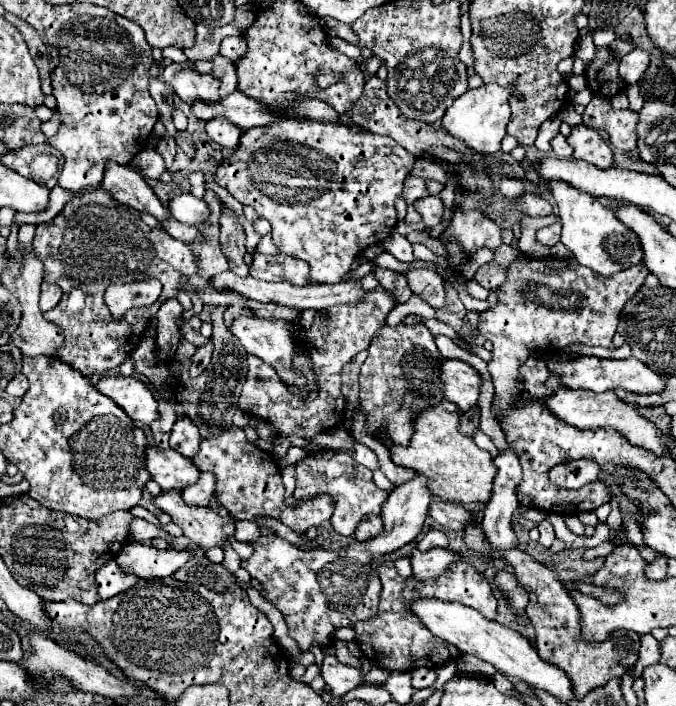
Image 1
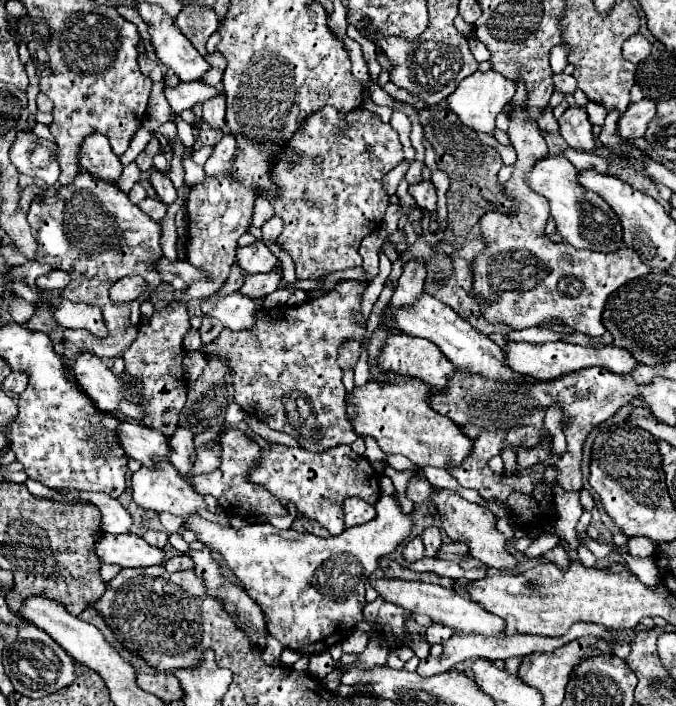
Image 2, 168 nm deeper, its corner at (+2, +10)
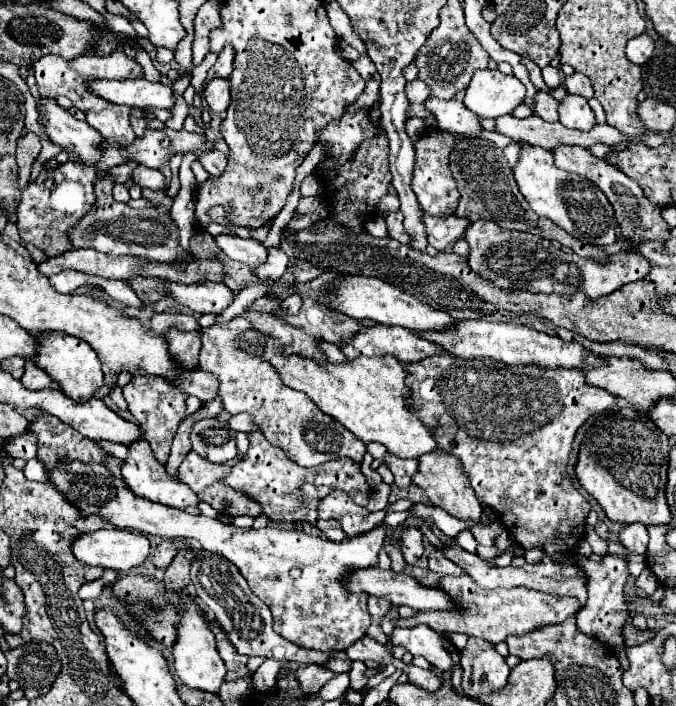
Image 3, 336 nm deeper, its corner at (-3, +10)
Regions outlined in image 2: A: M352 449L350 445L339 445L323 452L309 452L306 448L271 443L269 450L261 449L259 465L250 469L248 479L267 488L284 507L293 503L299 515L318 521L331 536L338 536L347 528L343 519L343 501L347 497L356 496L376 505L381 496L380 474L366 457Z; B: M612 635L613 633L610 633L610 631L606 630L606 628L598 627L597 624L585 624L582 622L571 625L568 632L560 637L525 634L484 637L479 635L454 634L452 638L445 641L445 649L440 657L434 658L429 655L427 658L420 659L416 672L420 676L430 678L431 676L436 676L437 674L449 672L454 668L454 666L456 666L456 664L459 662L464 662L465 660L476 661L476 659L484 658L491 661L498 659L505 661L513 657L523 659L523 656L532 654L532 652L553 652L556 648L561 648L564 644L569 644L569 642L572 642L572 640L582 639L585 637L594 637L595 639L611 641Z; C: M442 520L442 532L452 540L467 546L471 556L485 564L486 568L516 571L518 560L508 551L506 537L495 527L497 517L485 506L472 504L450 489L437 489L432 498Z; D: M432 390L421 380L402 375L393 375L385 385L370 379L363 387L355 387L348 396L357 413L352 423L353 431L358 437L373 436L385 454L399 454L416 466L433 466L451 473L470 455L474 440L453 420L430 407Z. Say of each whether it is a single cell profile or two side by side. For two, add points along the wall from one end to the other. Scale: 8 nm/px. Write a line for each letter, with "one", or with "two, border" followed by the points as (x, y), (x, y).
A: one
B: one
C: one
D: one

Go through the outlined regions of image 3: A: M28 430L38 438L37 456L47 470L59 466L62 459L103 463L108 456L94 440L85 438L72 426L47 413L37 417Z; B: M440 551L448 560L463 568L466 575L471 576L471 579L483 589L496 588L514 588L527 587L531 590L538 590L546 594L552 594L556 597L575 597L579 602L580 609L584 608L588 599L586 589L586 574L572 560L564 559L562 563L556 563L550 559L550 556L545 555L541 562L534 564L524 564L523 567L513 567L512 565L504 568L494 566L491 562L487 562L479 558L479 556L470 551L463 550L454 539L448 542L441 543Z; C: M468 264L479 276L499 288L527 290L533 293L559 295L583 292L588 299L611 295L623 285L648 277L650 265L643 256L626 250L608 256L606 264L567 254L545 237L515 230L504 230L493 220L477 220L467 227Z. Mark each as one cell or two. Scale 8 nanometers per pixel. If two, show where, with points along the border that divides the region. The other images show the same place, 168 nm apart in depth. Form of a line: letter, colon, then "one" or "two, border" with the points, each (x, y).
A: one
B: one
C: one

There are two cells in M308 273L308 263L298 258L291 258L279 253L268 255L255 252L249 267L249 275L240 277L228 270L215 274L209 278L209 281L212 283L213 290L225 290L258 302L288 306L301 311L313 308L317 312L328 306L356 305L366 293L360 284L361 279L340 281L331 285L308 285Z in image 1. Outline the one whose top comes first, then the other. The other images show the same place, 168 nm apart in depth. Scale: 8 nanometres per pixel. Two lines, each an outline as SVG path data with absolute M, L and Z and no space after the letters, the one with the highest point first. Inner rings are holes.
M255 252L249 267L249 275L258 280L283 281L294 286L308 285L308 273L307 262L279 253L268 255Z
M231 270L215 274L212 278L209 278L212 283L213 290L225 290L232 293L240 294L251 300L257 300L262 303L271 303L272 305L288 306L292 309L308 310L314 309L314 311L324 310L328 306L337 305L356 305L364 298L365 289L362 287L361 279L351 281L340 281L331 285L305 285L294 286L289 282L283 281L264 281L258 280L252 275L246 275L245 277L237 276Z

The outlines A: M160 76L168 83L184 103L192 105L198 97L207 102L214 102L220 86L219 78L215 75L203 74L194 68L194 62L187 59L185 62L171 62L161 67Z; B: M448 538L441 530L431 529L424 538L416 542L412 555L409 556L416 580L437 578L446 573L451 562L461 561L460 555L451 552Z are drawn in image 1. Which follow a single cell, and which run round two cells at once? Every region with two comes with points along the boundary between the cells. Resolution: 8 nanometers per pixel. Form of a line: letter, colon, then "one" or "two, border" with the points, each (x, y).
A: one
B: two, border (415, 547), (421, 551), (434, 547), (446, 549)

